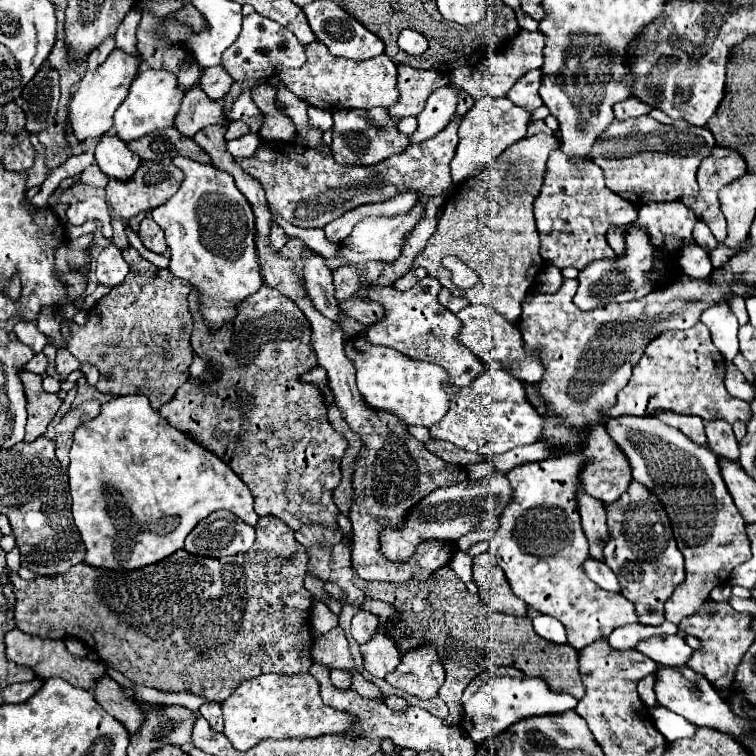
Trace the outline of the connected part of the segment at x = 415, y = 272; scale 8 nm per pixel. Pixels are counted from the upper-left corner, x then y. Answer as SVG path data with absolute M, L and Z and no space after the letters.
M411 269L405 277L397 279L393 287L395 287L395 289L399 289L399 291L407 291L407 289L411 289L413 285L417 285L417 281L421 281L425 275L427 275L427 271L425 271L425 269Z

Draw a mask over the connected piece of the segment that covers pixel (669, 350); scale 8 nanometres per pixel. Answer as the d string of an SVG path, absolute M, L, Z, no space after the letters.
M695 323L685 331L663 331L647 345L641 361L633 367L629 383L619 391L615 407L605 417L619 417L619 413L651 415L661 409L679 415L697 415L703 421L725 419L727 423L747 423L751 419L751 407L727 393L723 383L725 367L727 361L713 345L709 329L703 323Z

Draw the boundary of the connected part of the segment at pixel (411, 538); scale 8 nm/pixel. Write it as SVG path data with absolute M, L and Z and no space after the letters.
M491 469L491 473L481 481L461 481L451 487L441 487L429 493L405 519L401 529L385 529L381 533L381 551L391 561L405 561L415 553L417 545L425 539L457 541L461 535L469 533L487 517L499 517L503 509L513 501L513 487L507 481L507 473Z

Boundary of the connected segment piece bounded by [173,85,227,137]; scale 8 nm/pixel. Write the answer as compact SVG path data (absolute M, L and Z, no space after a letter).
M195 85L185 93L173 127L187 137L195 137L195 133L207 125L227 125L223 119L223 101L207 99L203 89Z

